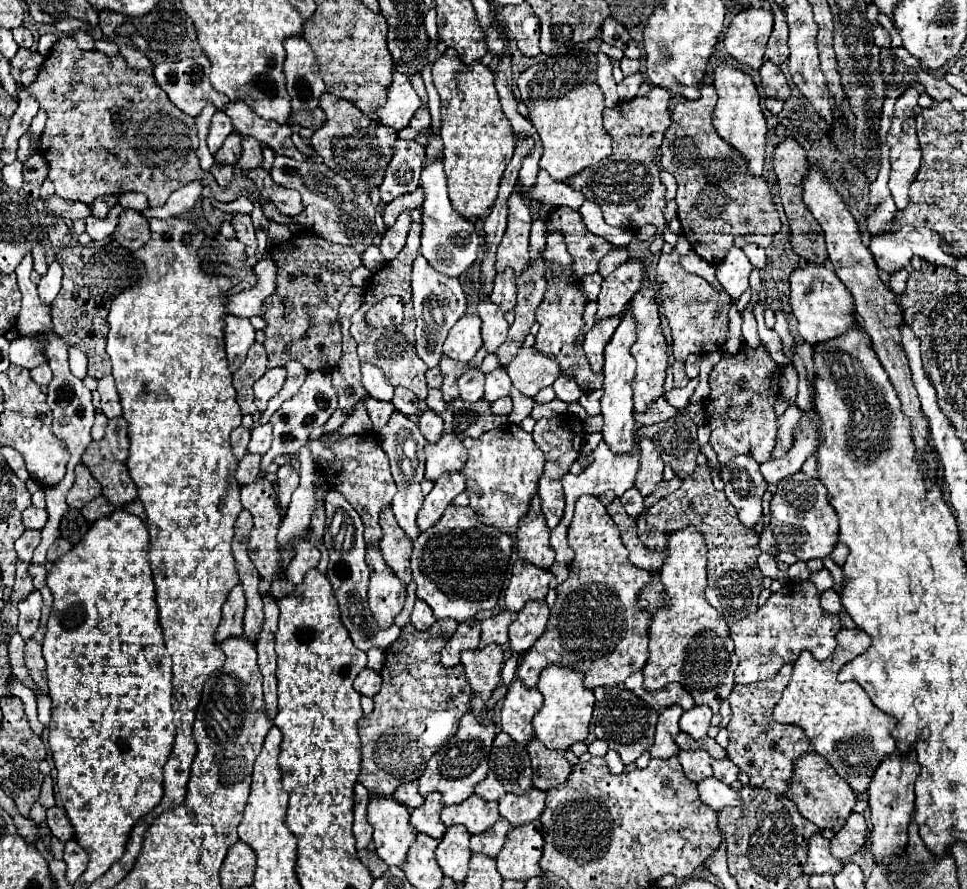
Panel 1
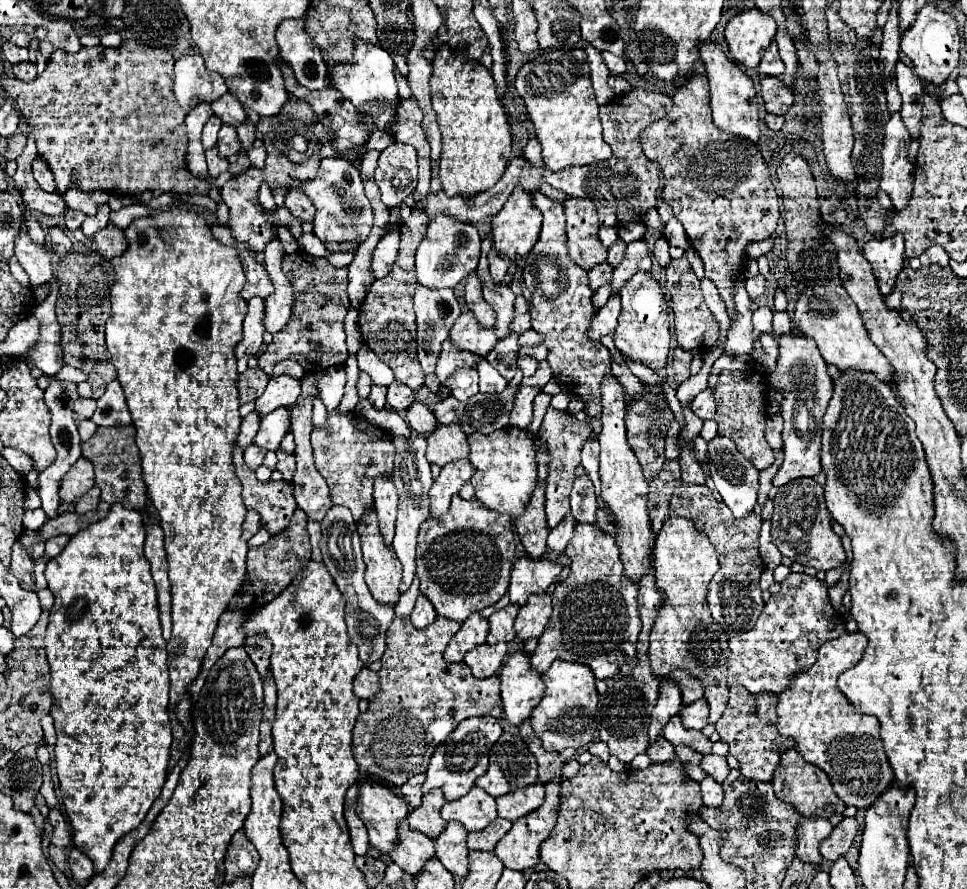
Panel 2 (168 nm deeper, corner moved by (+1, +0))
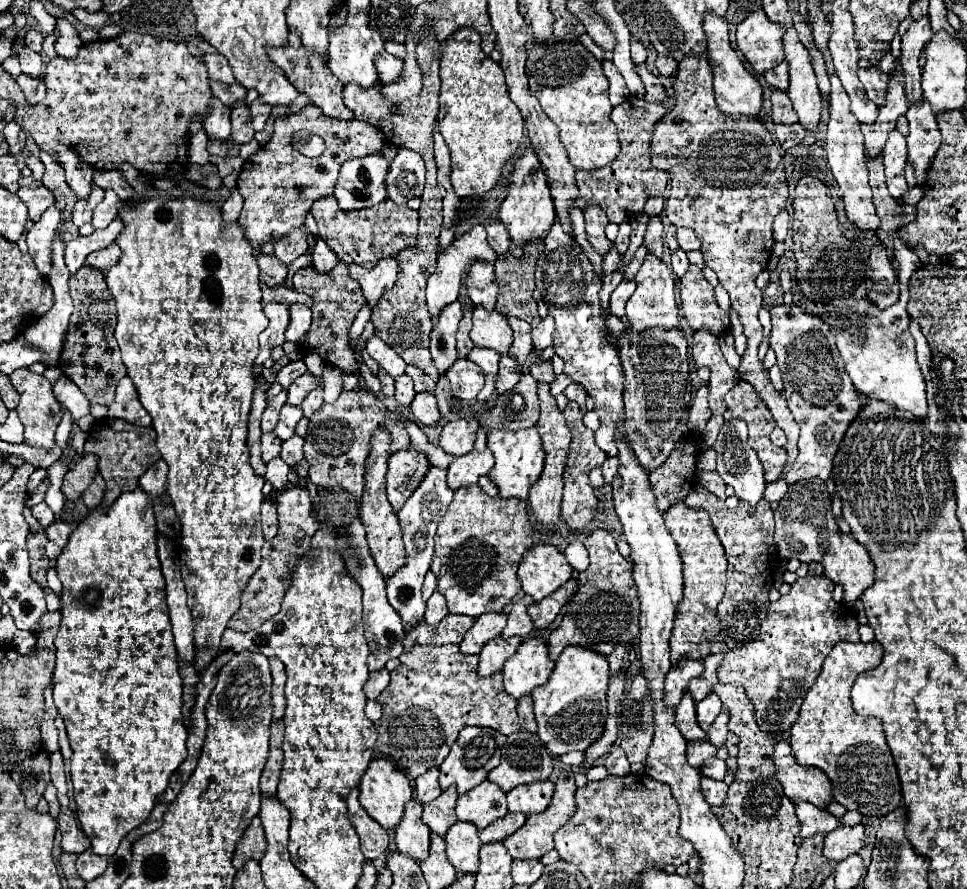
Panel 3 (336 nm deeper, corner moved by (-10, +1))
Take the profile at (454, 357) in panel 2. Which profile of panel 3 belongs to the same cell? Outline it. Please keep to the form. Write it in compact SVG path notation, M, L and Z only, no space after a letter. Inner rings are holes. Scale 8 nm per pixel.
M465 310L463 320L459 324L459 330L457 330L457 356L459 358L467 358L467 354L475 346L469 338L469 332L471 332L471 310Z

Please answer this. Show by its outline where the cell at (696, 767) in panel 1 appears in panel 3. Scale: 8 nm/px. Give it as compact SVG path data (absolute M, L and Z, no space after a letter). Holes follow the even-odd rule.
M709 740L689 742L687 744L687 762L699 770L707 758L715 756L715 752L717 752L717 748L713 748L713 744L709 744Z

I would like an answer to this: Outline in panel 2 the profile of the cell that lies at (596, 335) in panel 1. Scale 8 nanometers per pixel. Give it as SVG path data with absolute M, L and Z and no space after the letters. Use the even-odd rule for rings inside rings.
M612 295L608 303L592 317L590 323L590 339L600 341L602 335L612 335L620 315L620 295Z

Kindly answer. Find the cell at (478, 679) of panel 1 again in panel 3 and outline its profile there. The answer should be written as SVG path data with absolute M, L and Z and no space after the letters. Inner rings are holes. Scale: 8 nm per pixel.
M519 636L513 638L493 638L489 640L481 654L479 654L479 676L493 676L497 672L501 672L501 668L505 666L505 662L517 652L521 644Z

